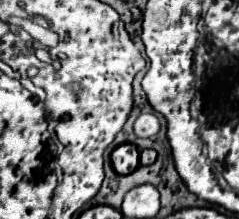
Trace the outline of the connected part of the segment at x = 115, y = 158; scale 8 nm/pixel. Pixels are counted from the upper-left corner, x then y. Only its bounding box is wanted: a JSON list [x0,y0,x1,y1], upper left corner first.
[112,144,140,174]

